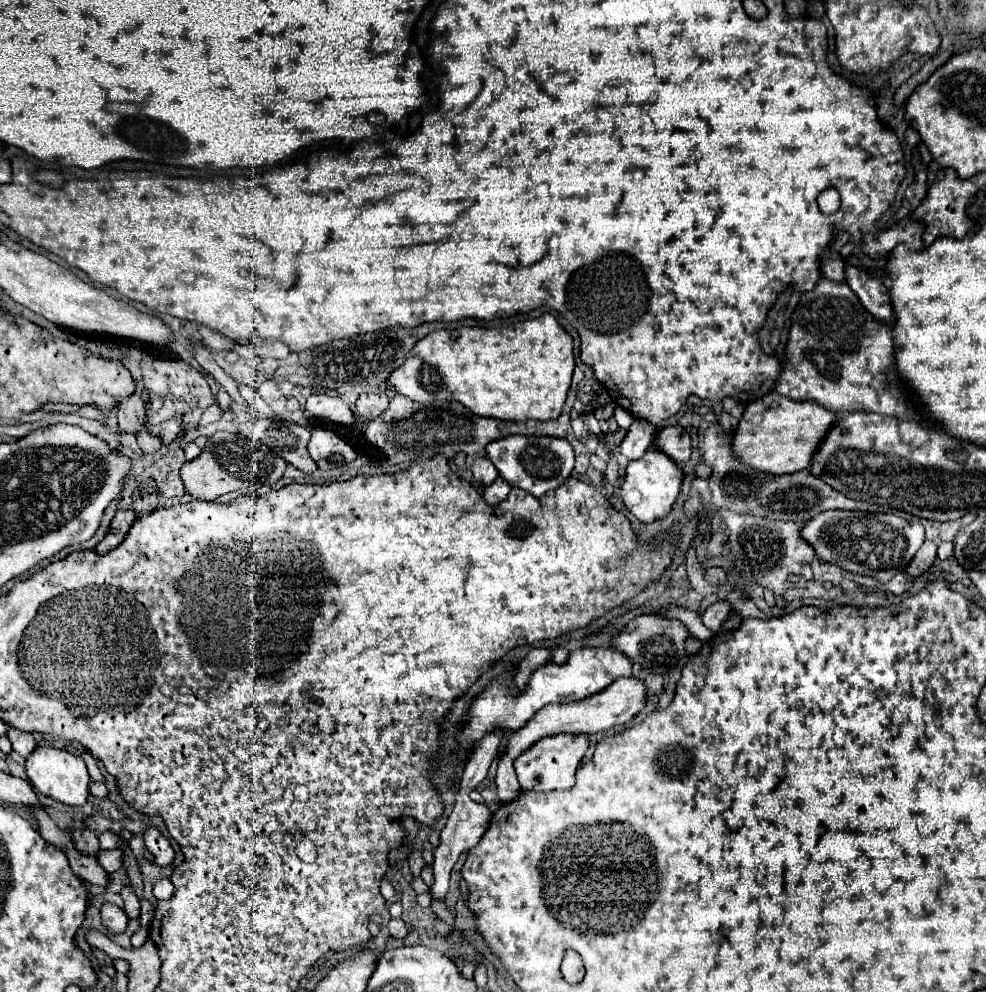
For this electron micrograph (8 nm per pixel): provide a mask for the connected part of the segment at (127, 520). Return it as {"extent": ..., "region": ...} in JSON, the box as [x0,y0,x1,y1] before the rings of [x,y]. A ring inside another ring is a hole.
{"extent":[95,509,135,555],"region":[[[127,509],[127,511],[117,511],[115,517],[113,517],[113,521],[111,521],[109,533],[107,533],[105,539],[95,547],[95,553],[97,553],[97,555],[105,555],[105,553],[113,551],[113,549],[125,539],[125,535],[127,535],[127,531],[129,531],[129,527],[131,527],[133,521],[135,521],[135,513],[133,513],[131,509]]]}

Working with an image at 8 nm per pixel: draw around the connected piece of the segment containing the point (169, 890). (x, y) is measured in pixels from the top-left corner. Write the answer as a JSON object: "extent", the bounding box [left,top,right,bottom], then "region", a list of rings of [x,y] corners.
{"extent":[153,877,175,899],"region":[[[167,877],[159,879],[159,881],[155,883],[155,887],[153,887],[155,899],[171,899],[171,897],[173,897],[173,891],[175,891],[175,887],[173,887],[171,879],[167,879]]]}

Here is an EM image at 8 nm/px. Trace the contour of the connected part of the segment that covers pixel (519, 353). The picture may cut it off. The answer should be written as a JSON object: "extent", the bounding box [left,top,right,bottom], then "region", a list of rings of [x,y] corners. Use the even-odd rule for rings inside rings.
{"extent":[385,313,575,421],"region":[[[545,313],[513,327],[461,327],[461,331],[441,329],[429,333],[419,339],[419,343],[415,343],[403,365],[387,375],[385,389],[421,405],[433,401],[459,401],[475,415],[501,421],[551,421],[557,419],[563,409],[573,367],[575,359],[571,335],[561,329],[553,315]]]}

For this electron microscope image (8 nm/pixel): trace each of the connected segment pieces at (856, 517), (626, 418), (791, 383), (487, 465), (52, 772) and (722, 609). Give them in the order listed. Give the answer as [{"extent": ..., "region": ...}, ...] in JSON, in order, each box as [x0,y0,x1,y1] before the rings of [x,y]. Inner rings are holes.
[{"extent":[801,509,925,583],"region":[[[835,509],[813,515],[803,525],[801,537],[813,547],[819,559],[839,565],[849,573],[869,575],[879,583],[887,583],[893,575],[907,567],[917,549],[923,545],[925,529],[921,523],[911,523],[895,515]]]},{"extent":[615,407,633,429],"region":[[[615,407],[615,421],[620,428],[629,429],[631,427],[631,423],[633,423],[633,415],[627,411],[627,409],[623,409],[623,407]]]},{"extent":[775,277,913,417],"region":[[[821,277],[813,291],[805,291],[791,315],[789,341],[785,345],[785,361],[781,363],[781,373],[775,381],[775,391],[793,401],[817,401],[833,413],[841,411],[879,411],[881,415],[911,417],[913,405],[907,399],[907,391],[899,387],[899,377],[893,375],[893,331],[891,325],[877,321],[865,311],[857,295],[843,281],[831,281]]]},{"extent":[471,457,499,487],"region":[[[487,457],[475,459],[475,461],[473,461],[471,471],[473,471],[473,479],[475,479],[475,483],[477,483],[477,485],[481,485],[481,487],[491,485],[491,483],[499,477],[499,473],[495,471],[495,465],[493,465]]]},{"extent":[27,747,89,805],"region":[[[37,747],[29,757],[27,757],[27,777],[33,785],[35,791],[61,801],[65,805],[85,805],[89,797],[89,775],[85,761],[77,755],[71,755],[69,751],[63,749],[53,749],[53,747]]]},{"extent":[701,601,733,631],"region":[[[717,601],[715,605],[711,605],[709,609],[703,611],[701,619],[703,619],[703,623],[705,623],[709,629],[717,631],[717,629],[721,627],[721,623],[725,621],[725,617],[729,615],[731,609],[733,609],[733,607],[731,607],[729,603],[725,603],[725,601]]]}]

